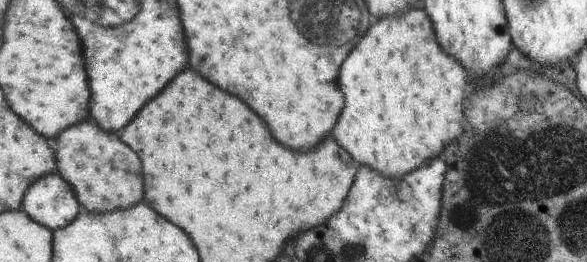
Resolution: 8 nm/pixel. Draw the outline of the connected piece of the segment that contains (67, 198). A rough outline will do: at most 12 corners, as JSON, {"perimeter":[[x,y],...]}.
{"perimeter":[[59,173],[32,183],[21,207],[52,231],[82,209]]}

